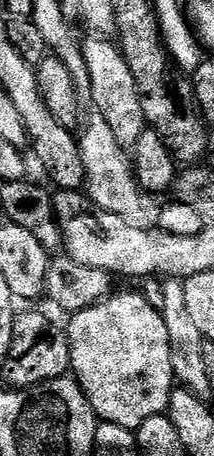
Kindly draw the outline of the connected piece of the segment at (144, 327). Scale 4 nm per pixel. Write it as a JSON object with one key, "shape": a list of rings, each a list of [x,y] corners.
{"shape":[[[115,291],[113,295],[102,301],[101,304],[92,306],[83,312],[75,312],[69,317],[70,328],[65,329],[66,337],[70,343],[70,367],[72,369],[73,379],[77,380],[82,386],[82,393],[88,398],[88,402],[92,406],[95,416],[99,421],[107,424],[115,424],[116,426],[124,426],[131,430],[137,430],[142,427],[148,418],[156,418],[163,415],[170,407],[170,395],[174,393],[176,381],[174,379],[174,371],[172,370],[172,350],[168,342],[168,326],[164,326],[164,318],[161,311],[157,307],[154,308],[141,296],[138,292],[121,292]]]}

